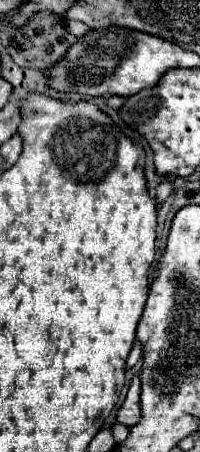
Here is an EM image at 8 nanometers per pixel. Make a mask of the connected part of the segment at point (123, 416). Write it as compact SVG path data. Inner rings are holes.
M134 376L132 378L132 384L128 388L128 394L126 394L126 400L122 404L122 408L118 410L118 416L116 420L120 424L126 424L126 426L134 426L140 422L140 376Z

